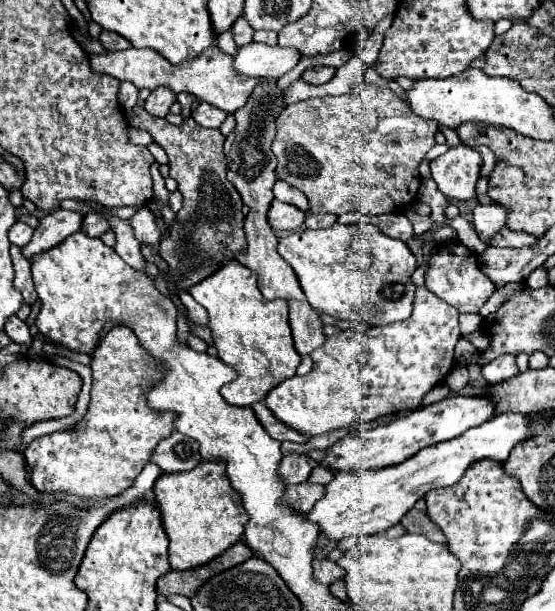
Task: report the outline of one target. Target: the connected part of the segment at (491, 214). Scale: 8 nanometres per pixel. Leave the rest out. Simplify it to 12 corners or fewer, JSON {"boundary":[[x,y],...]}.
{"boundary":[[499,203],[473,209],[475,231],[489,241],[507,221],[509,209]]}

